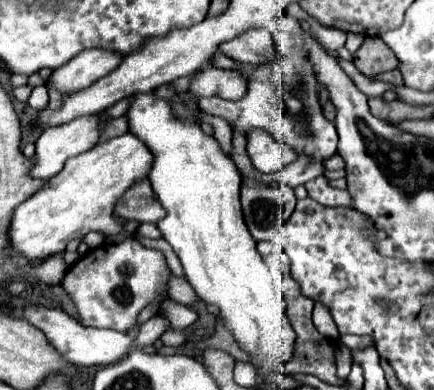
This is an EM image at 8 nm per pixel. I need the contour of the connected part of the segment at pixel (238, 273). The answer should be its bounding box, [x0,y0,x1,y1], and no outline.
[125,94,295,374]

